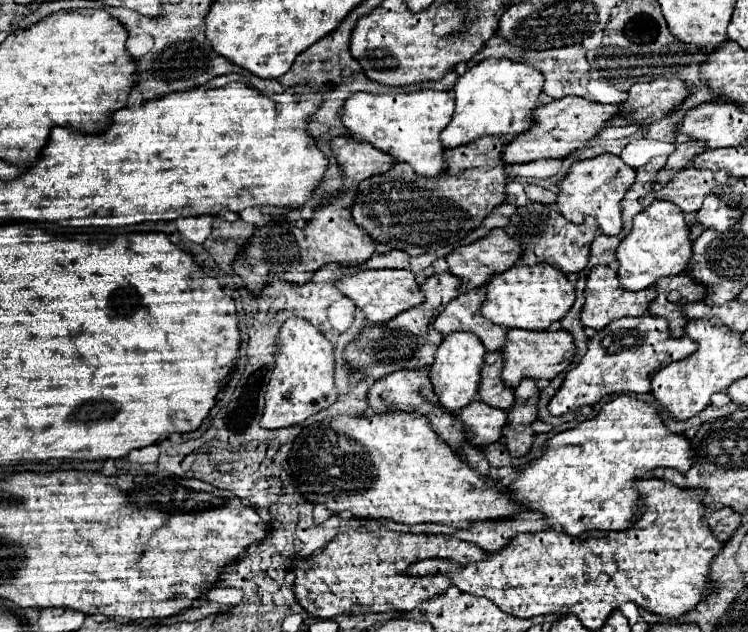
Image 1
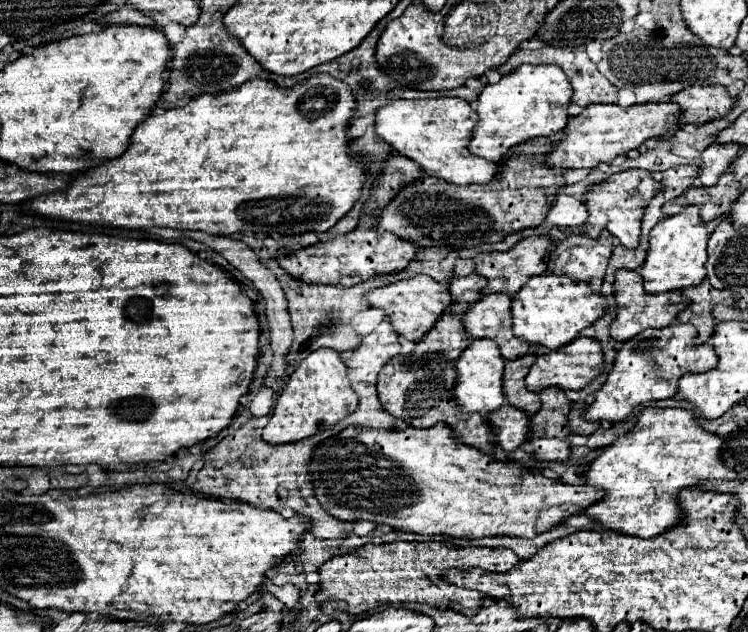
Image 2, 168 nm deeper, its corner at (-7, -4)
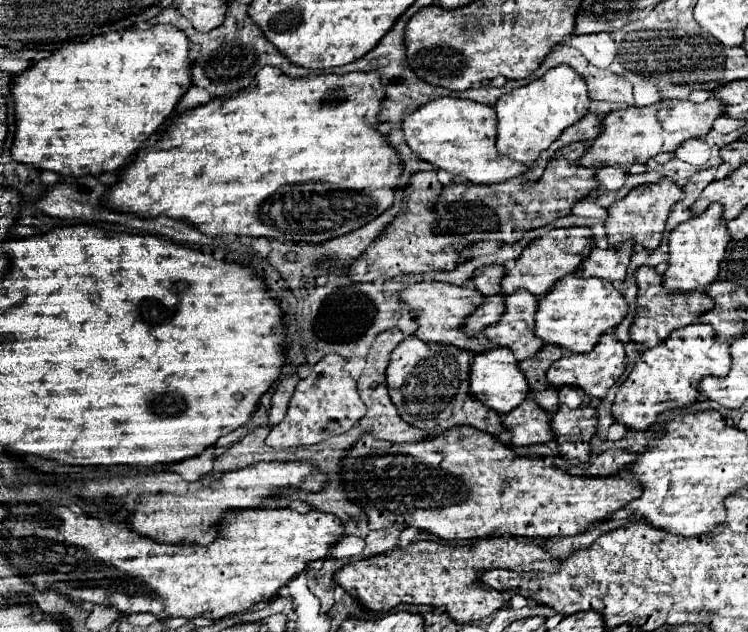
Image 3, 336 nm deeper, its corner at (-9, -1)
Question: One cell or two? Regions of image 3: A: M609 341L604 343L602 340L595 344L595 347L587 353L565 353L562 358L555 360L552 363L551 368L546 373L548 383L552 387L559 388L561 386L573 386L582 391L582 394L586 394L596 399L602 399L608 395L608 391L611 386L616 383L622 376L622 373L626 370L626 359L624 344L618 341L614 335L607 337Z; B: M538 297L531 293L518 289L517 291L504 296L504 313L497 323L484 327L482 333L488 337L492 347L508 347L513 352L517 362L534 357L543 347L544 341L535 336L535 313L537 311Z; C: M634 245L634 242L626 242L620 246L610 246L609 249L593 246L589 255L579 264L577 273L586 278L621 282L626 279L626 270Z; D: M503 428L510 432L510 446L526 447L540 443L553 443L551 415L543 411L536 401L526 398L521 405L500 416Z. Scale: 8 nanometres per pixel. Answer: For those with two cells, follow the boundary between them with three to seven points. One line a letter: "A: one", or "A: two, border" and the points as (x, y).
A: one
B: one
C: one
D: one

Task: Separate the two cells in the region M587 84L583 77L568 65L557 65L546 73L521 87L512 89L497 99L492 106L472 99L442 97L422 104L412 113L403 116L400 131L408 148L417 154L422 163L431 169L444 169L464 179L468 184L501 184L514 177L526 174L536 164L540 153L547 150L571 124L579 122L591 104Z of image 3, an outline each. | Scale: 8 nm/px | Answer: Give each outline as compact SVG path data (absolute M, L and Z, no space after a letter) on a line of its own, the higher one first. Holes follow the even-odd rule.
M557 65L546 71L546 73L521 87L512 89L511 92L505 93L497 99L492 105L497 115L497 136L495 138L495 148L499 155L508 159L523 163L526 167L531 168L536 164L536 159L540 153L547 150L553 142L569 127L571 124L579 122L586 113L591 104L588 96L587 84L583 77L568 65Z
M442 97L403 116L400 131L408 148L431 169L444 169L468 184L501 184L526 174L528 167L508 159L495 148L497 115L492 106L472 99Z

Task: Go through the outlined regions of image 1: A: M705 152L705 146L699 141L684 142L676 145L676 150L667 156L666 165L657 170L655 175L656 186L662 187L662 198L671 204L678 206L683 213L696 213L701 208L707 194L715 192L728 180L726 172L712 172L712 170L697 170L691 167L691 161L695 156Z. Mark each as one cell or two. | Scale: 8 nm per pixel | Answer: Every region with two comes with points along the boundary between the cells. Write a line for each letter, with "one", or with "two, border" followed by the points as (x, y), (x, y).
A: two, border (689, 166), (680, 169), (661, 186)

